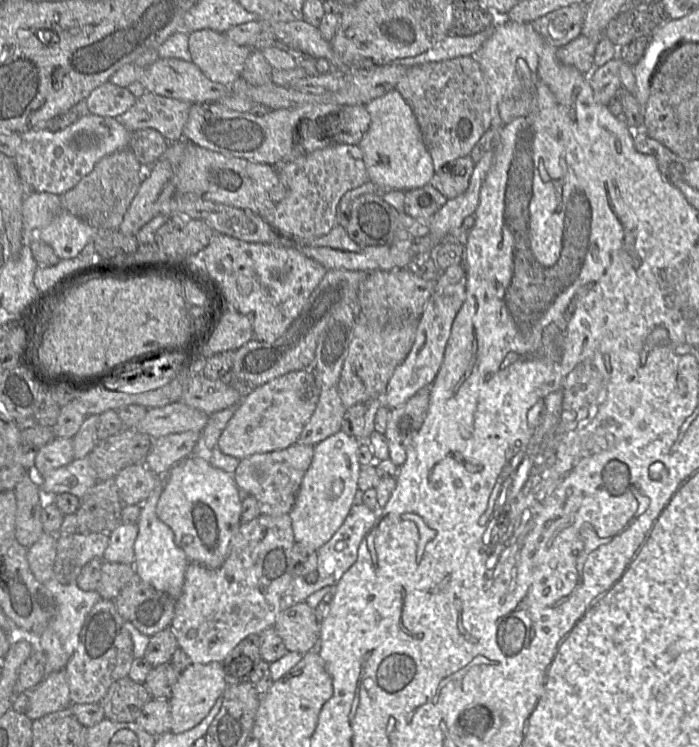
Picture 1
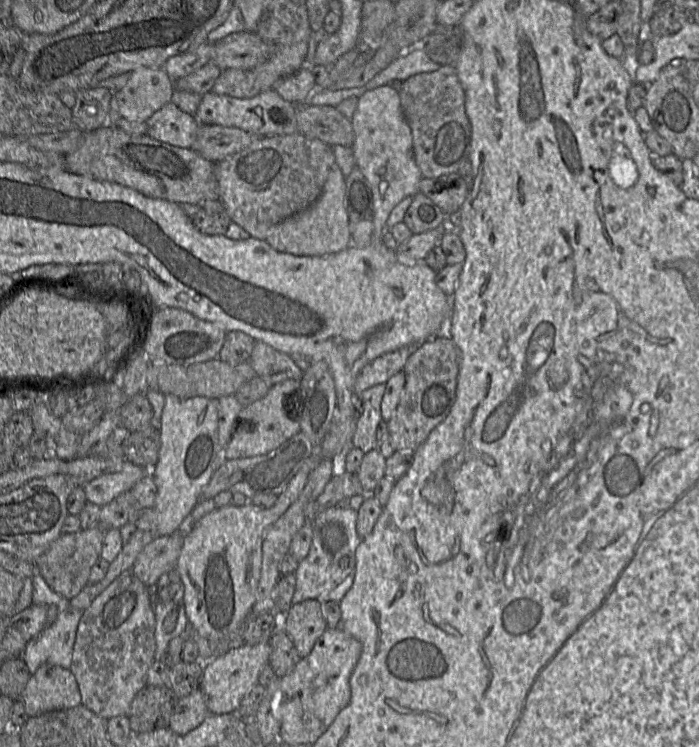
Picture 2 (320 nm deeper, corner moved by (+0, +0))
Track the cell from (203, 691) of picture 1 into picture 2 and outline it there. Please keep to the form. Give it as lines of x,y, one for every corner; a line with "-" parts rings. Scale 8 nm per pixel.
269,642
252,646
236,646
228,652
204,662
201,690
211,714
236,714
242,699
257,684
264,666
269,663

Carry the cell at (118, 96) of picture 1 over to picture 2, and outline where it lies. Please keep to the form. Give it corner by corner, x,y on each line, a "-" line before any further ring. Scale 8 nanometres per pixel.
163,69
136,70
127,84
115,93
119,114
129,121
145,122
171,102
174,89
174,81

